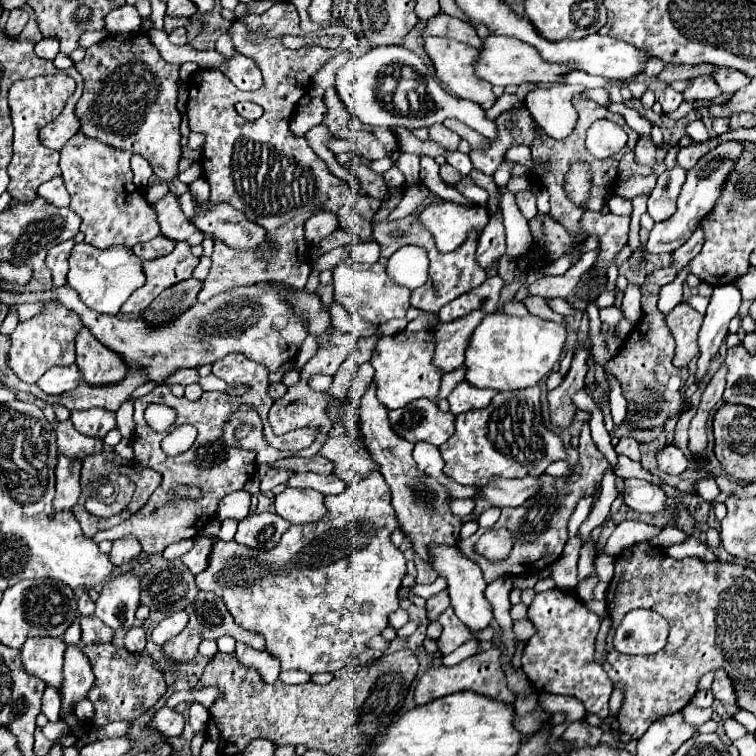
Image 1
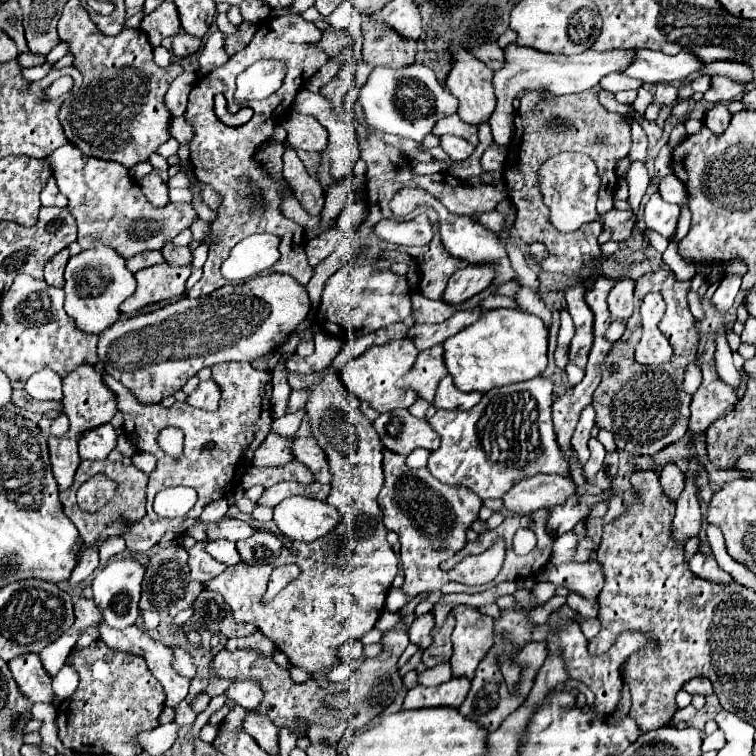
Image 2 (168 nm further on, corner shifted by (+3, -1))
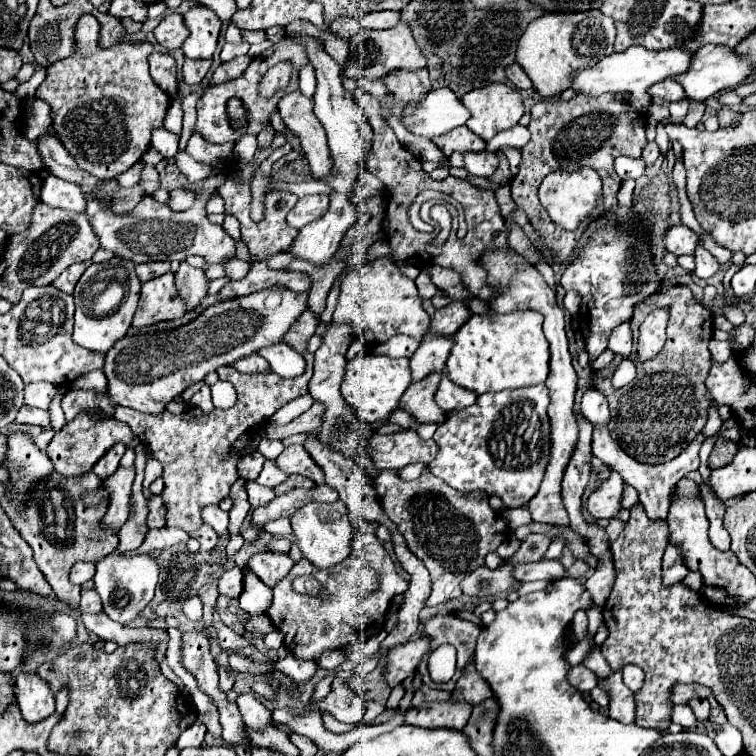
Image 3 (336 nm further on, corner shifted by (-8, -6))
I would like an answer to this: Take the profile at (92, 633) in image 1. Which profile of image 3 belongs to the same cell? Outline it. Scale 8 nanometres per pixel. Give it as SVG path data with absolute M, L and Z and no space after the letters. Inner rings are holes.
M81 591L81 603L79 603L79 609L81 613L101 613L103 611L103 605L101 605L101 599L99 599L99 593L97 591Z

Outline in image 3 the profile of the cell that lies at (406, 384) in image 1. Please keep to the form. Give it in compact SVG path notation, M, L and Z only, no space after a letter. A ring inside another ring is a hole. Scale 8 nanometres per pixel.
M361 353L347 363L345 379L341 383L341 395L351 407L355 407L361 421L377 423L387 419L393 411L399 409L399 399L403 397L403 391L409 385L411 385L411 367L407 357L389 359L385 355Z

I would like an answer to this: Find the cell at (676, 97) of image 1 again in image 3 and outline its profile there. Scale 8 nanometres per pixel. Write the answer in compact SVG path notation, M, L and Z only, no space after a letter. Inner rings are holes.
M665 79L665 81L661 81L661 83L651 85L649 95L651 95L651 97L659 97L659 99L663 99L663 101L667 101L667 103L685 99L683 87L681 87L679 83L675 83L675 81L671 81L671 79Z

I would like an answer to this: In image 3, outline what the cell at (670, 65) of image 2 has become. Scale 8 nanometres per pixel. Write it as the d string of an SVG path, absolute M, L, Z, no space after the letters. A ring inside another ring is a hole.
M705 45L691 55L691 67L687 69L687 73L671 75L671 79L683 85L683 89L687 91L687 97L691 97L695 101L703 101L703 99L713 97L717 91L729 91L729 89L737 87L739 83L743 83L743 79L749 73L751 73L751 65L741 61L733 53L733 49L729 49L725 45Z

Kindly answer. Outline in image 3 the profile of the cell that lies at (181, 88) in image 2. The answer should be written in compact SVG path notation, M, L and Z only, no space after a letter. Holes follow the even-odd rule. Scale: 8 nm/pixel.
M158 129L152 131L151 147L155 147L163 157L173 157L177 153L179 135L170 133L158 133Z

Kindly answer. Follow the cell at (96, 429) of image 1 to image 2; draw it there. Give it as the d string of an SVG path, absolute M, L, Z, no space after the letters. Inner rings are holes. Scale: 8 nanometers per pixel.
M110 424L98 426L88 434L80 436L80 458L82 460L104 460L116 448L116 432Z

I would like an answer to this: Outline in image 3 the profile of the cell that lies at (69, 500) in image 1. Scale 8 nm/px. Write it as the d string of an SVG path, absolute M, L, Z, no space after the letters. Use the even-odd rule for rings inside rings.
M77 415L59 433L55 433L53 441L47 445L47 455L53 461L53 467L57 473L61 473L65 477L75 477L75 475L83 475L83 473L91 471L91 467L115 443L123 441L123 443L127 443L127 447L131 447L129 443L133 439L135 439L135 435L131 435L131 429L127 427L127 423L117 421L115 417L95 419L95 415Z

